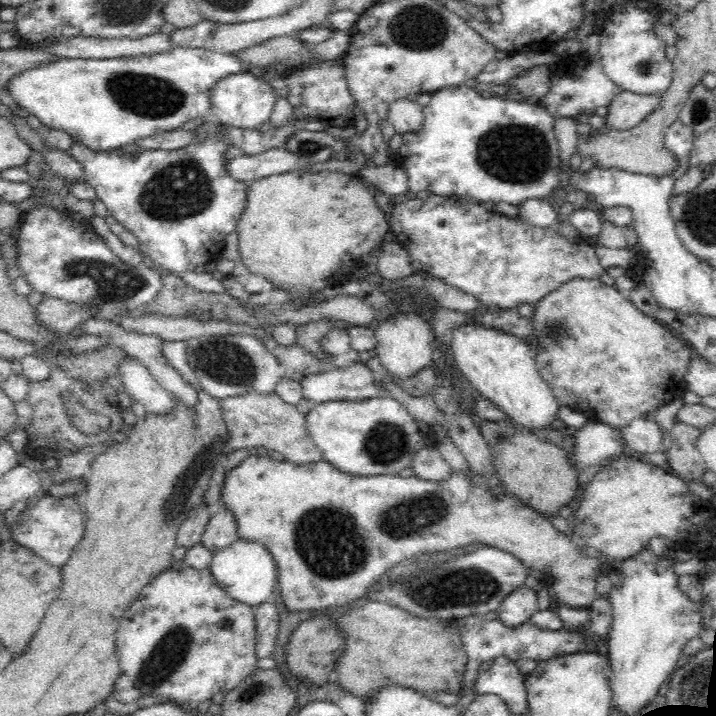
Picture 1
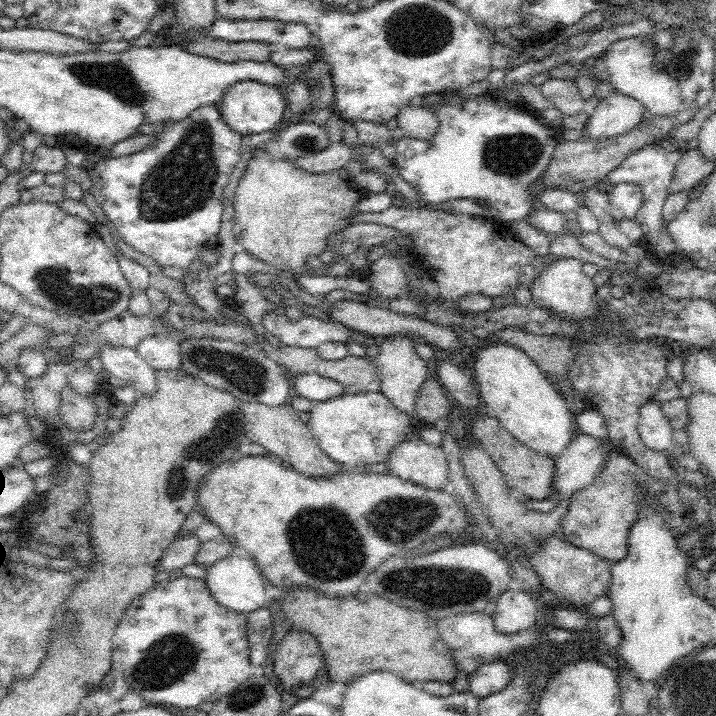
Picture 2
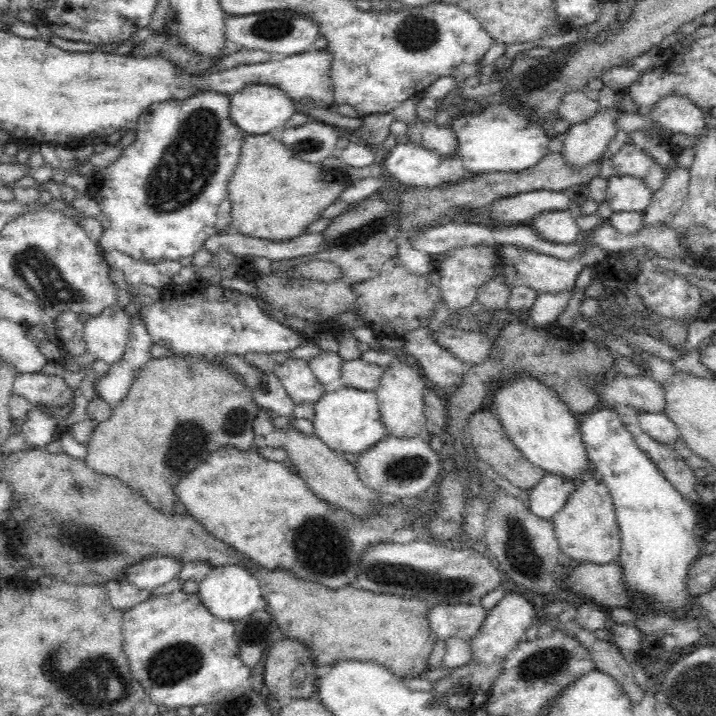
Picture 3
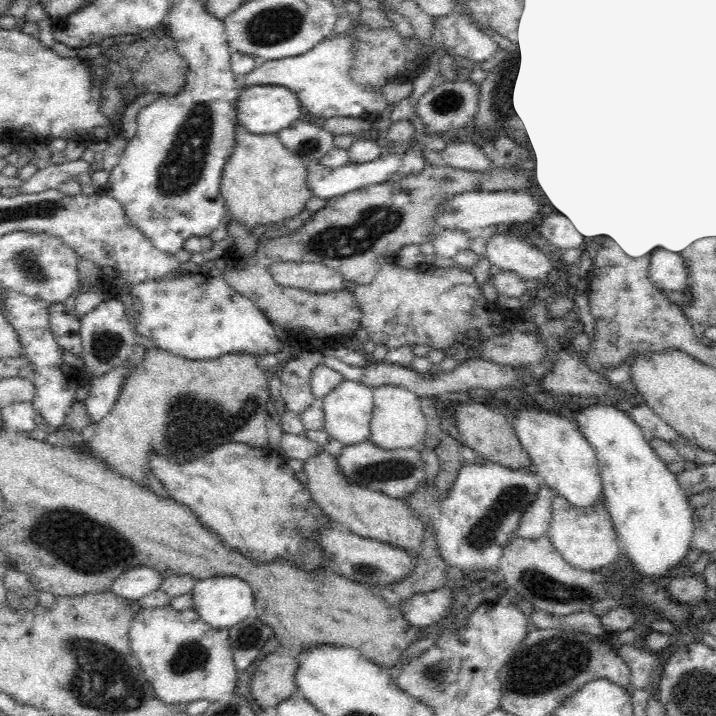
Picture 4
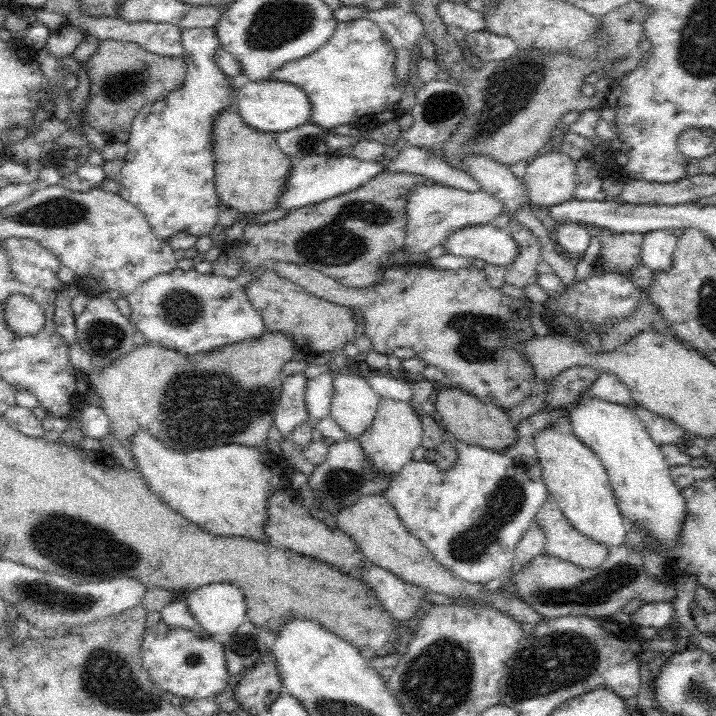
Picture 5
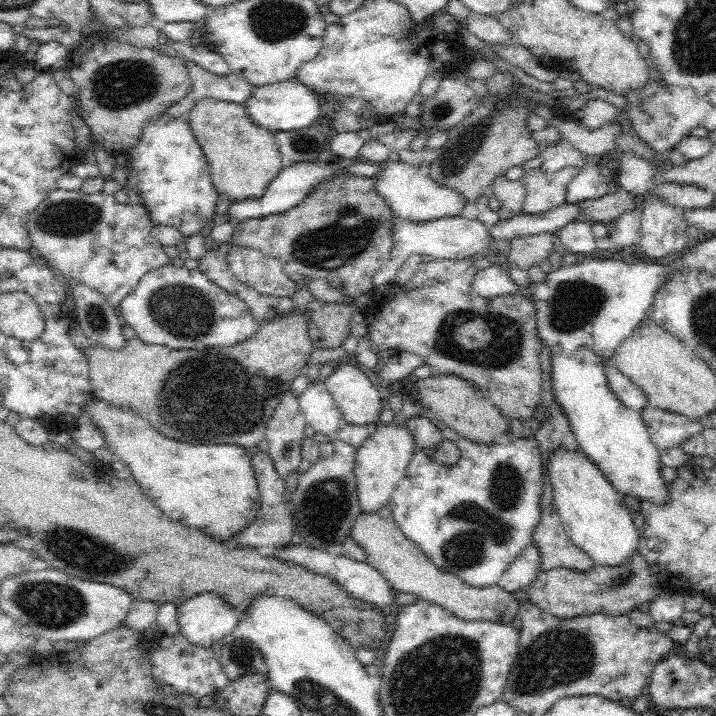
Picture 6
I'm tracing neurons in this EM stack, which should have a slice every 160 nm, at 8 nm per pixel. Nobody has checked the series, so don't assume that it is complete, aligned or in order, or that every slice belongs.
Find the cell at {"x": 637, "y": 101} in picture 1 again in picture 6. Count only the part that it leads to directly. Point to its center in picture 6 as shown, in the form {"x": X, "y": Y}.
{"x": 544, "y": 192}

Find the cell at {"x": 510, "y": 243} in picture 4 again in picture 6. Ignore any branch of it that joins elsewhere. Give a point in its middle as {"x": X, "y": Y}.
{"x": 451, "y": 237}

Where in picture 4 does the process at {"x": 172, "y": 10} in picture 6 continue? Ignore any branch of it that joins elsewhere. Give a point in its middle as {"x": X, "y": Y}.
{"x": 142, "y": 8}

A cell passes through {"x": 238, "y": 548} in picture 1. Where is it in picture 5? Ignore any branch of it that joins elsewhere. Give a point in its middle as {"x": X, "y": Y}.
{"x": 220, "y": 609}

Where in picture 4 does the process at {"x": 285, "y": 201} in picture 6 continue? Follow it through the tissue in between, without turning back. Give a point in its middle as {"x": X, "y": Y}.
{"x": 325, "y": 183}

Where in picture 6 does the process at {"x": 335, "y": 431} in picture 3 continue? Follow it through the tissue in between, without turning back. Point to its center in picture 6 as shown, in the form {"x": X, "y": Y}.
{"x": 354, "y": 390}

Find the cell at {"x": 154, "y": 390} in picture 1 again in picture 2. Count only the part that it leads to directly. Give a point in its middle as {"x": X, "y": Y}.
{"x": 123, "y": 363}

